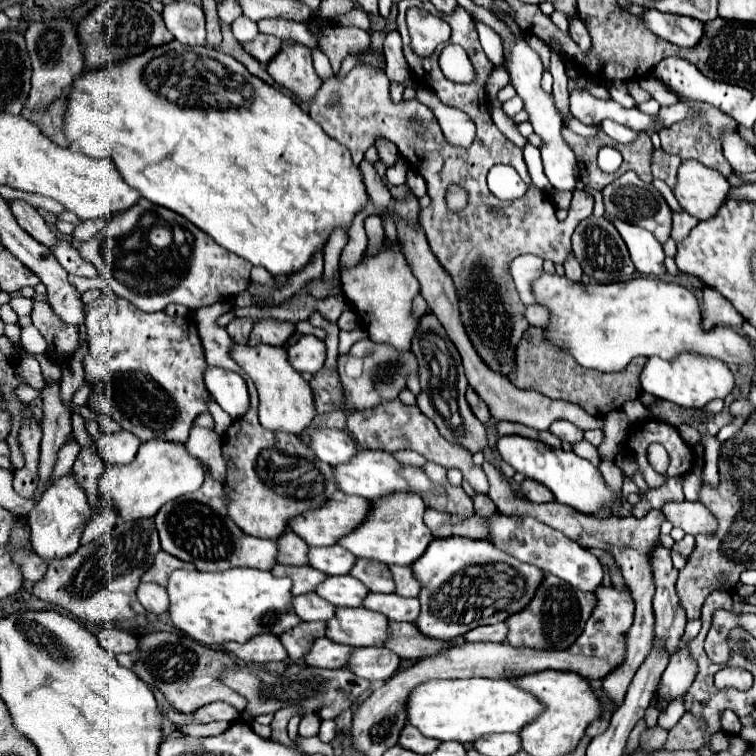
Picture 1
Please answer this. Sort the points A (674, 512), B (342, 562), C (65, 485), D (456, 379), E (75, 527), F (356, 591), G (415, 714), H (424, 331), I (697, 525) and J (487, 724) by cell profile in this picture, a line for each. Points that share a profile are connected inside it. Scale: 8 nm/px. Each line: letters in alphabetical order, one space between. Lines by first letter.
A I
B
C E
D H
F
G J

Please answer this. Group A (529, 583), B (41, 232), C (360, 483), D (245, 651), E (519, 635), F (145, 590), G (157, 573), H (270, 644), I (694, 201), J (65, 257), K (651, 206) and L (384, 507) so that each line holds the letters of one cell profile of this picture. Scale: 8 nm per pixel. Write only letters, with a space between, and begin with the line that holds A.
A
B
C
D H
E
F
G
I
J
K
L

